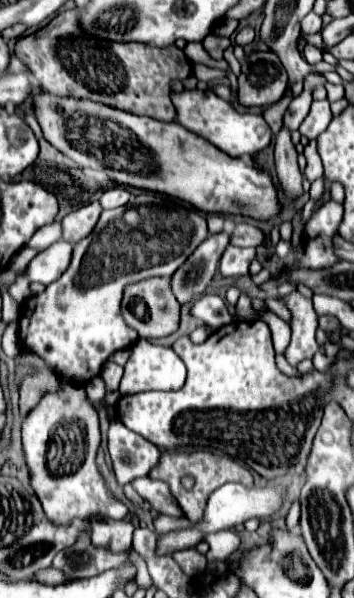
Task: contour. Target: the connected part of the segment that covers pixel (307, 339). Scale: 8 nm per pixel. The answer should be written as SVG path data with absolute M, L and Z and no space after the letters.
M294 292L284 298L286 306L292 312L292 342L286 350L286 358L292 366L296 366L304 358L312 358L318 350L316 344L316 328L318 328L318 316L314 312L312 300L304 298L300 292Z

